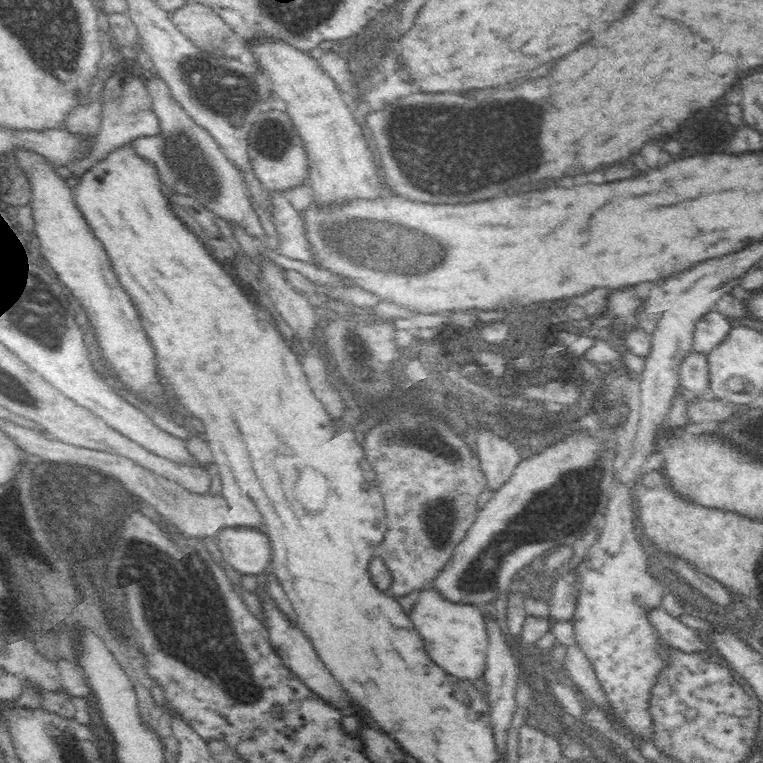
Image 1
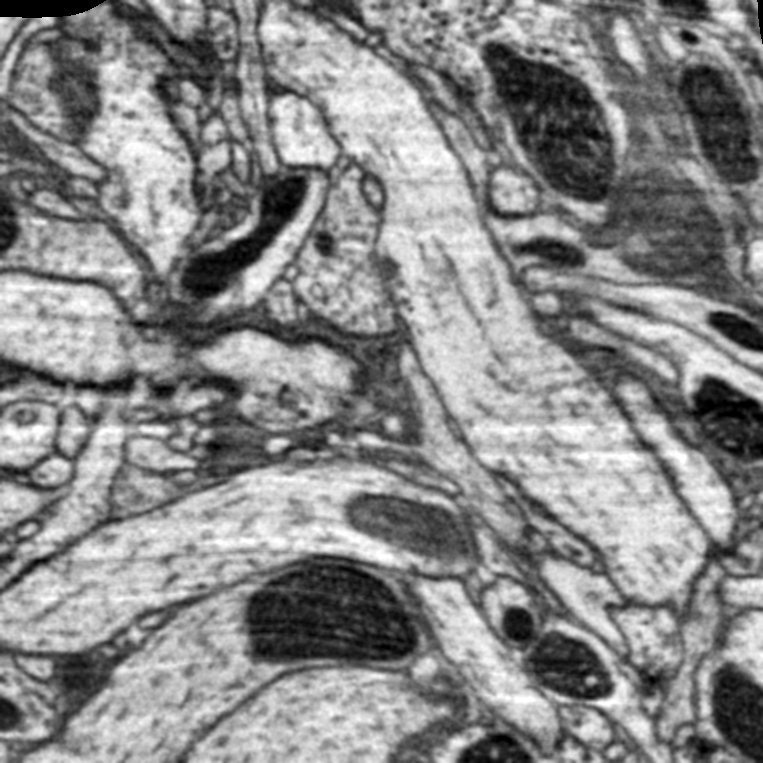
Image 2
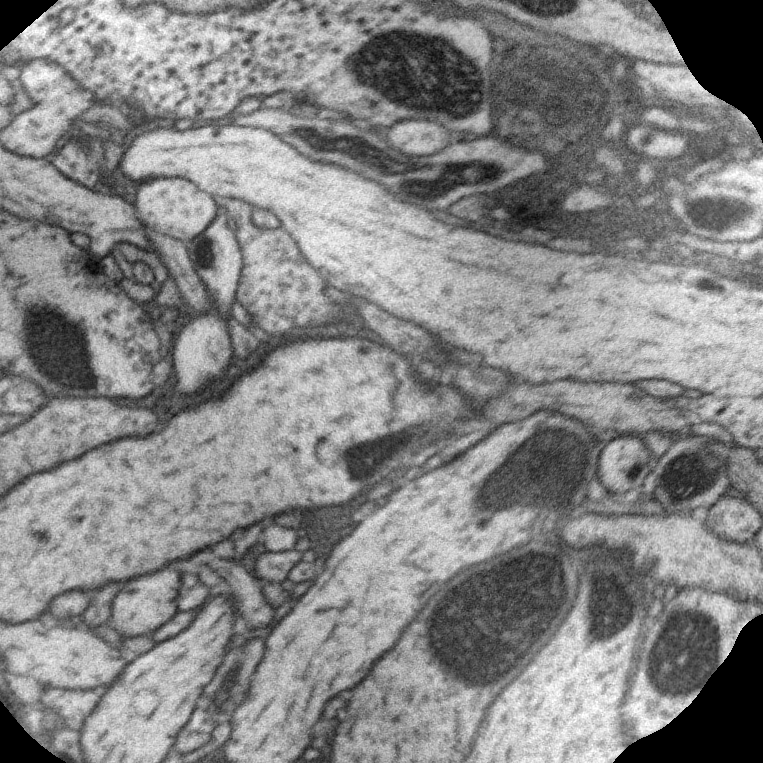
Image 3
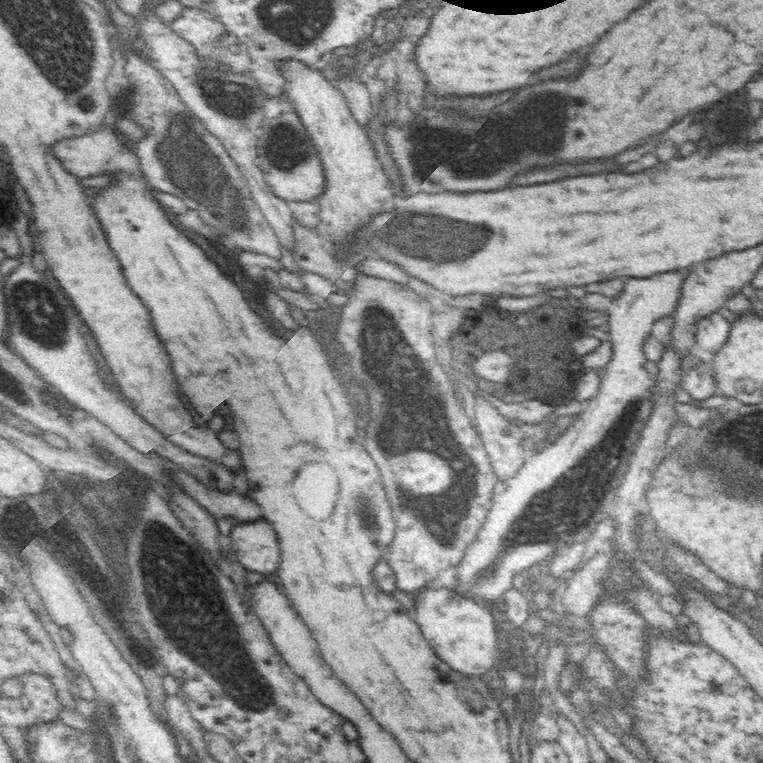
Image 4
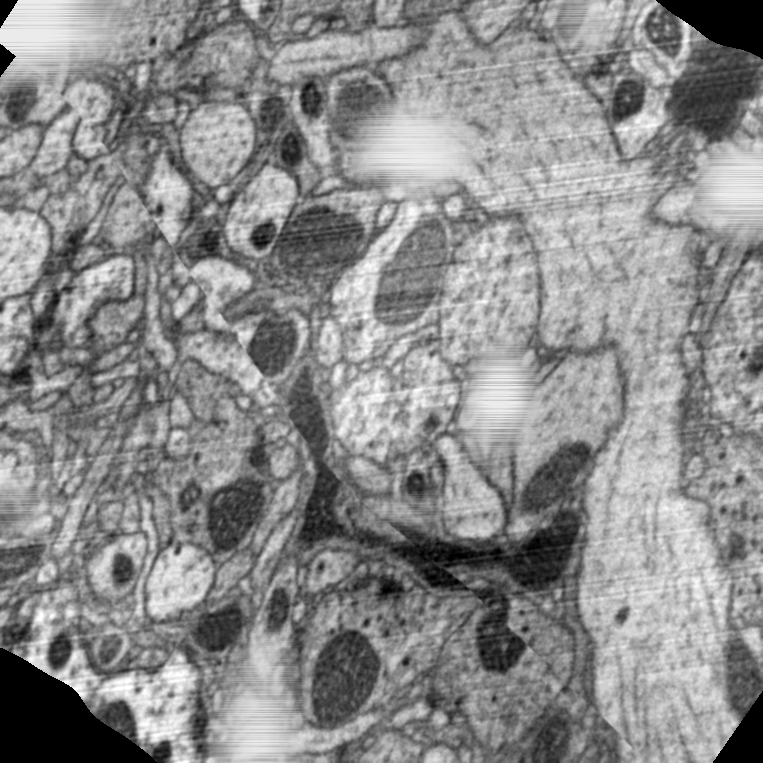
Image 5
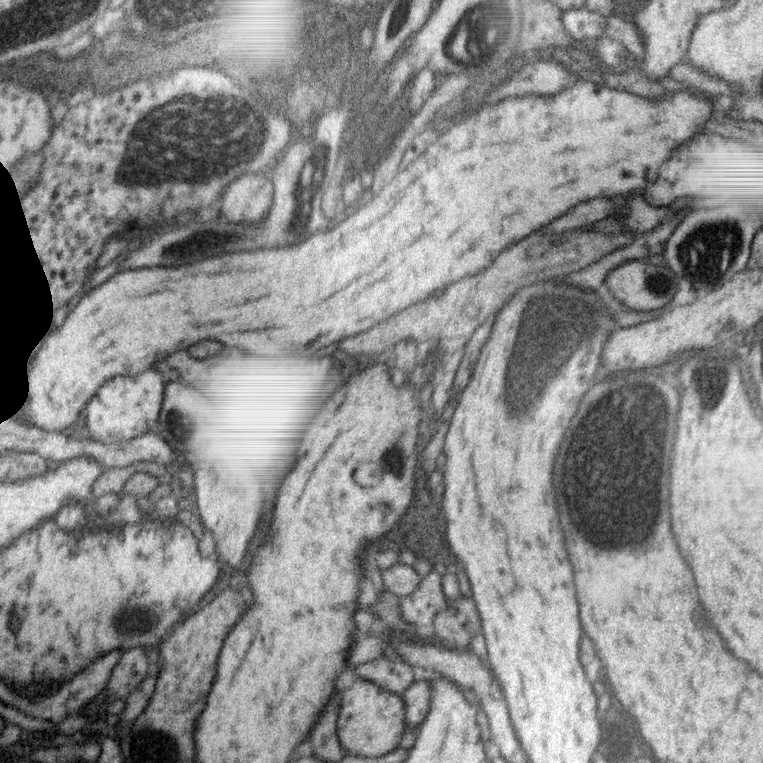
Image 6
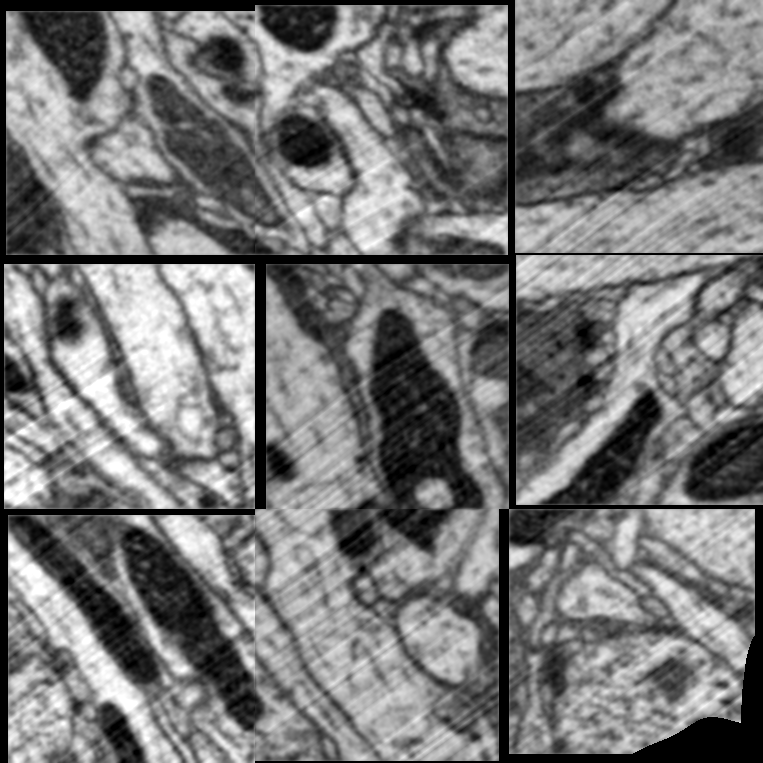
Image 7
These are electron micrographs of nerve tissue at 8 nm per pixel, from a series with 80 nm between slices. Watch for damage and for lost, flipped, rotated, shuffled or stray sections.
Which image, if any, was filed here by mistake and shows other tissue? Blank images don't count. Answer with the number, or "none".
5

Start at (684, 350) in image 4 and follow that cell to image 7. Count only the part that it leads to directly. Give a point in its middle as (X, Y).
(720, 293)

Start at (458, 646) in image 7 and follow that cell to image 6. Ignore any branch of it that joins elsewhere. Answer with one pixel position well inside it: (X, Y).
(125, 409)

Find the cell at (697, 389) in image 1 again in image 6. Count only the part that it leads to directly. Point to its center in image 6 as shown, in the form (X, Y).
(393, 676)

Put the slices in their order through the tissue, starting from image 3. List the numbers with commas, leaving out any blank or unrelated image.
3, 6, 2, 1, 4, 7

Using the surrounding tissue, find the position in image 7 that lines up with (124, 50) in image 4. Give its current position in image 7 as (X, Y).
(128, 39)

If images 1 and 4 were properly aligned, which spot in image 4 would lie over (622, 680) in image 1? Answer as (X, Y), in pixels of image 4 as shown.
(621, 676)

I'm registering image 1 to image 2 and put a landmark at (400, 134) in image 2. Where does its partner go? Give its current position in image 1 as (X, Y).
(339, 617)

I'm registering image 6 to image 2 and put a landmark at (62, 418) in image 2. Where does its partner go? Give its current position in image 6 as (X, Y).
(357, 688)

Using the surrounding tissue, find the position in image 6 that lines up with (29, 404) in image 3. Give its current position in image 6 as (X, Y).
(147, 668)

